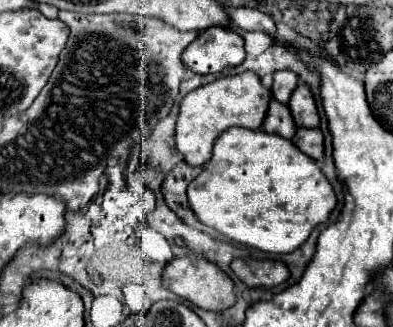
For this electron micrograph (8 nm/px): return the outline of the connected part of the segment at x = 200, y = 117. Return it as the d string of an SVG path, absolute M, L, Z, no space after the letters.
M251 71L233 77L221 77L209 85L203 85L183 97L177 115L175 141L177 149L183 153L185 161L193 167L205 165L213 155L215 139L229 127L261 129L267 107L271 101L271 91L261 85L259 77Z

